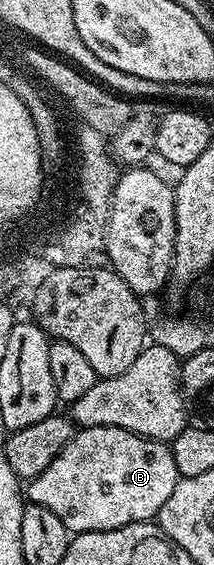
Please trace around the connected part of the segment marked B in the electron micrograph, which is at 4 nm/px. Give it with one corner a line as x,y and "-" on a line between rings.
83,426
40,476
29,479
28,498
33,505
56,512
64,528
74,534
115,530
133,522
157,519
179,477
167,443
124,428

